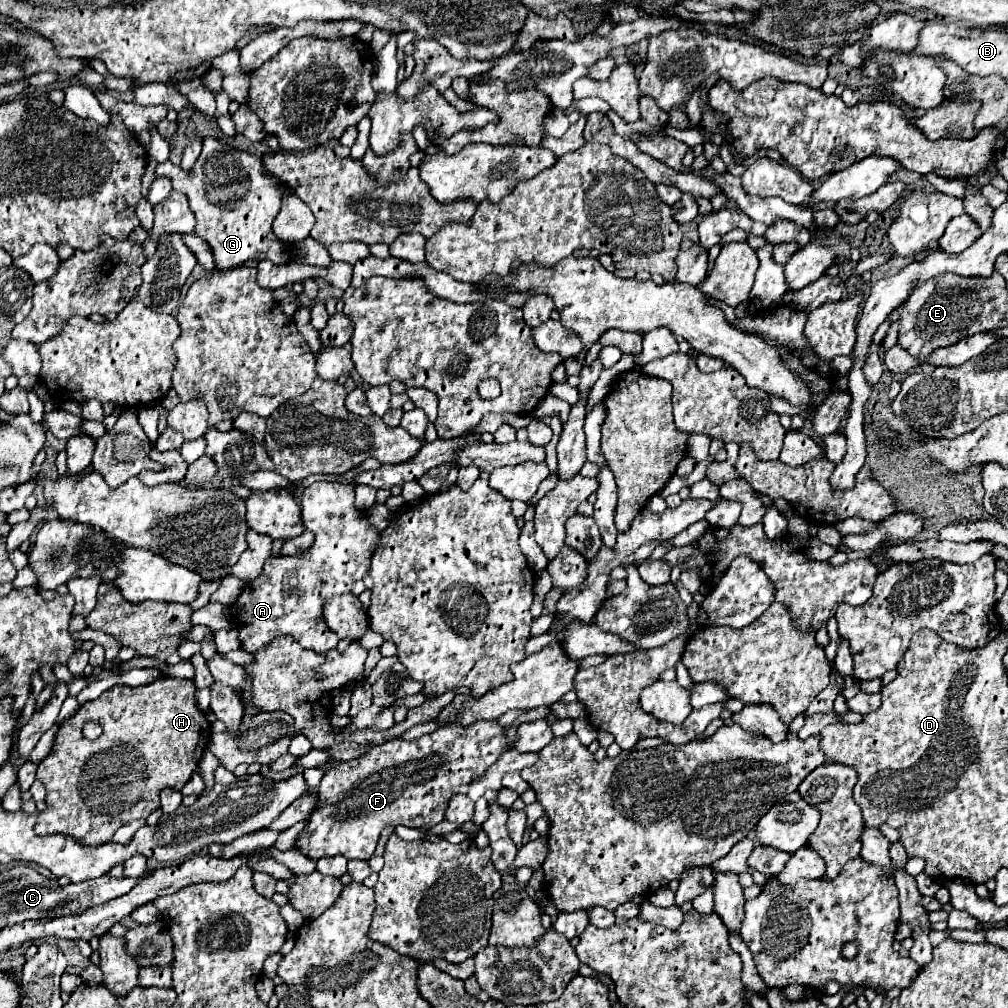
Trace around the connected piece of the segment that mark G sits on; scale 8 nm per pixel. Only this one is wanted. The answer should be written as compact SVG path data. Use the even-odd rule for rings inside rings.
M210 135L210 137L204 137L202 153L190 171L184 171L182 167L176 167L166 161L166 163L156 165L154 177L168 177L172 181L172 189L182 191L188 197L190 211L196 217L194 235L198 235L200 239L204 239L210 245L216 269L234 269L238 265L244 265L248 259L254 259L254 261L268 259L272 263L288 263L290 261L288 247L282 241L278 241L276 235L272 233L272 223L282 205L282 193L278 191L278 185L272 185L272 181L268 181L264 177L262 161L258 155L232 149L230 145L218 141L218 137Z

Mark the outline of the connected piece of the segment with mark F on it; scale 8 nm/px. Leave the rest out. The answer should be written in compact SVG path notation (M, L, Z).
M478 721L474 725L448 725L440 727L438 731L424 735L420 739L404 741L388 741L376 749L372 749L368 755L348 761L348 763L338 763L332 765L322 763L320 769L324 769L324 777L320 781L320 791L318 791L318 805L308 821L308 825L298 833L296 843L292 849L300 851L302 855L310 859L320 859L320 857L334 857L334 855L344 855L346 859L370 859L378 835L386 825L406 825L412 829L428 831L436 823L444 821L444 809L448 807L448 801L452 795L458 793L468 793L468 785L484 775L484 769L492 765L502 753L506 753L506 735L504 727L500 727L496 721Z

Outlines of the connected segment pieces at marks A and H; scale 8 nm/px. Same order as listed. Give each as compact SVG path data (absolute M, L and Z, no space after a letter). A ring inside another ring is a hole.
M338 481L312 483L310 487L304 489L304 493L300 497L300 509L302 509L304 527L314 533L314 545L308 551L304 551L302 555L268 559L264 563L262 573L254 581L244 583L244 589L242 589L238 601L230 607L230 617L240 633L242 649L246 649L250 653L268 645L276 635L290 635L304 649L312 649L316 653L326 653L330 649L336 649L340 639L336 637L336 633L332 633L328 629L328 625L324 625L324 617L322 617L324 601L328 601L328 597L332 597L332 595L350 593L354 581L364 579L364 575L370 569L370 559L374 555L380 531L368 523L368 517L364 511L356 509L352 485L344 485Z
M160 677L154 683L140 685L140 687L128 687L128 685L114 685L108 691L104 691L98 699L84 703L70 719L66 719L54 739L50 755L38 765L36 779L44 783L46 787L46 809L38 815L38 821L34 825L36 835L52 835L62 833L70 837L78 837L82 845L104 845L112 841L112 835L126 823L142 817L150 825L158 823L162 817L160 807L160 791L164 787L182 789L186 781L192 777L192 773L198 767L198 761L202 757L202 743L208 739L208 721L204 713L196 707L194 701L194 683L186 679L172 679L172 677ZM86 721L96 721L102 725L102 735L96 741L88 741L82 737L82 725ZM136 759L144 761L144 783L136 781Z

